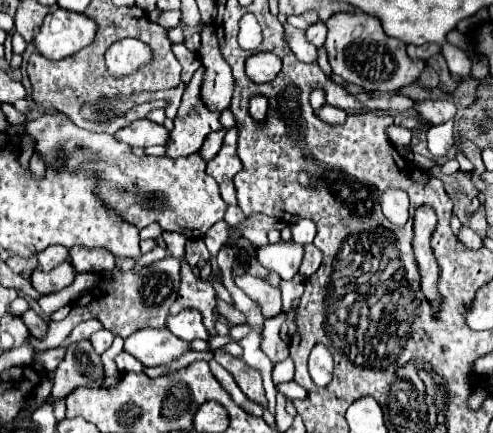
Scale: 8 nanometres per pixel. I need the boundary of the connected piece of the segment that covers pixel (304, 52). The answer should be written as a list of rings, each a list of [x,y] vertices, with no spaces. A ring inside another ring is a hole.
[[[285,24],[285,34],[289,36],[289,48],[291,52],[301,60],[309,64],[317,64],[317,48],[311,46],[311,42],[305,40],[305,32],[297,30],[289,24]]]

